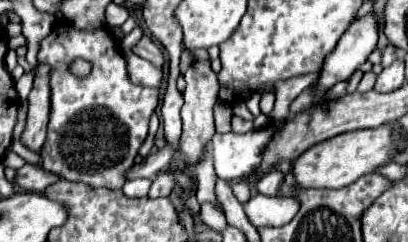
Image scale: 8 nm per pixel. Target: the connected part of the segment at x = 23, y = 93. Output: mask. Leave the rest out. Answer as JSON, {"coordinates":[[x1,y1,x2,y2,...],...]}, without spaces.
{"coordinates":[[26,72,22,78,16,80,16,90,18,90,18,94,20,94,22,100,28,98,28,94,32,90,32,80,34,80,34,74,32,72]]}

